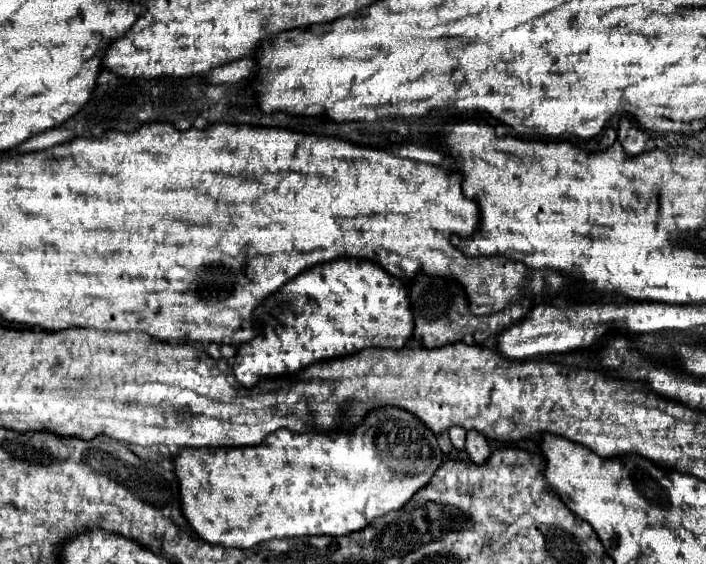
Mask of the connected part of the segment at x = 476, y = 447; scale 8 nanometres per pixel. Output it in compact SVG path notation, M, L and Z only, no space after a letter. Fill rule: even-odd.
M470 429L466 433L466 453L468 457L474 461L474 463L482 463L486 461L486 457L490 455L490 447L488 447L488 441L486 437L476 431L476 429Z

